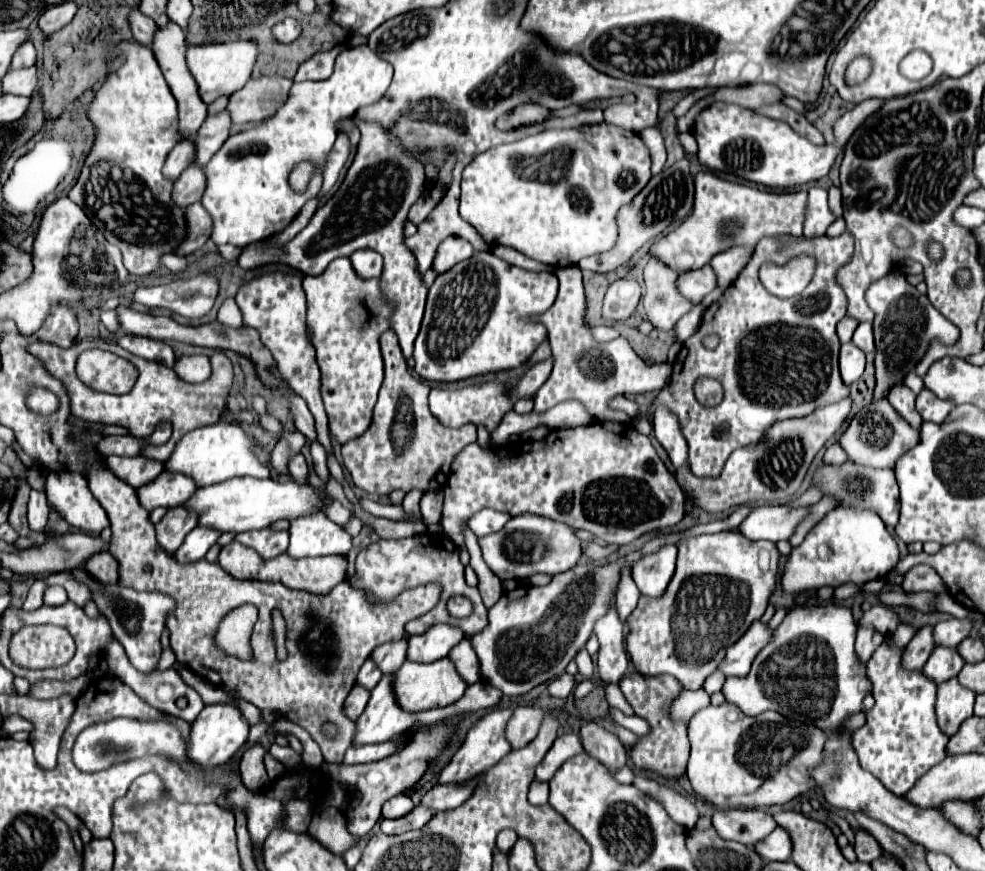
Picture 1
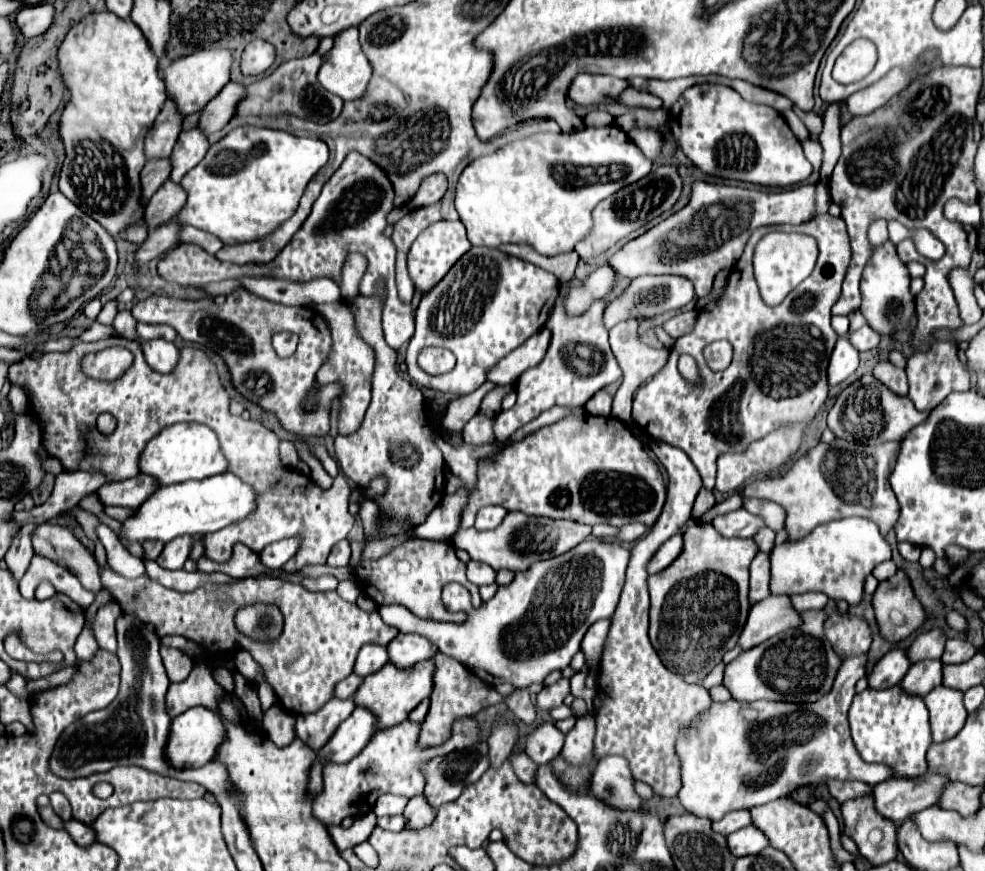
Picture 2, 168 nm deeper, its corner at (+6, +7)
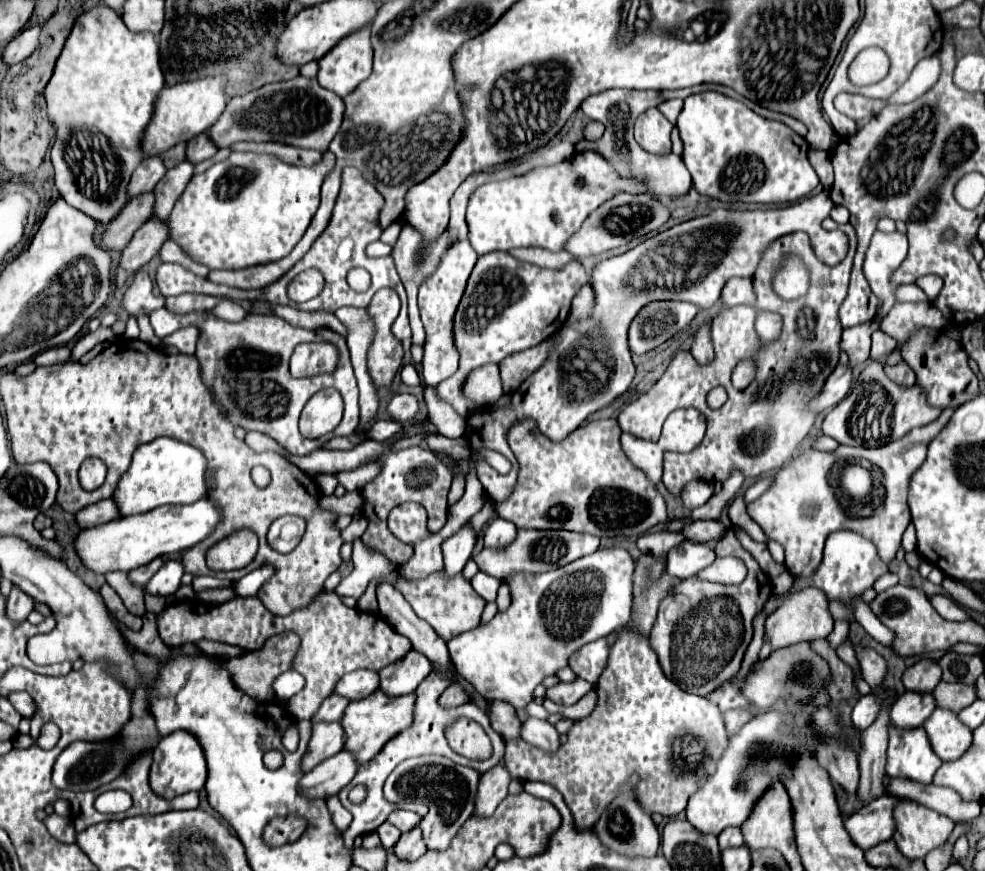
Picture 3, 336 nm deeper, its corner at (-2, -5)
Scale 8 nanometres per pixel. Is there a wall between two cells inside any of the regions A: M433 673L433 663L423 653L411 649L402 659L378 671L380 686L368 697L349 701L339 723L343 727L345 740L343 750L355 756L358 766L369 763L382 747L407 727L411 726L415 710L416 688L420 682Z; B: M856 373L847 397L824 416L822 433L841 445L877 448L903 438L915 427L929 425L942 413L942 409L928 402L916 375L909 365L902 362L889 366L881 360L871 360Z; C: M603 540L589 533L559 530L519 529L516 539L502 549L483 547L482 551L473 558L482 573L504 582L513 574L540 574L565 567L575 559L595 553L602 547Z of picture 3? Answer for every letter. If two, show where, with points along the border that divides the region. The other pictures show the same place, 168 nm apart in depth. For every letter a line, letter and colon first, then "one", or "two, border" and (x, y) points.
A: two, border (378, 690), (391, 696), (410, 692), (414, 694)
B: two, border (884, 364), (884, 373), (899, 385), (910, 385), (917, 382)
C: one

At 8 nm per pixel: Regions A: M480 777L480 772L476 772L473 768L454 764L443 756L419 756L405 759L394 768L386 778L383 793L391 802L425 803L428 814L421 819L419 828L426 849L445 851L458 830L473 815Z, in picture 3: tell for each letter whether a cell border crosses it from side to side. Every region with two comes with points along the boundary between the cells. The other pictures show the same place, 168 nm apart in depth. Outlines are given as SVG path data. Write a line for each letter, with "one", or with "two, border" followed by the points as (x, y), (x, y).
A: one

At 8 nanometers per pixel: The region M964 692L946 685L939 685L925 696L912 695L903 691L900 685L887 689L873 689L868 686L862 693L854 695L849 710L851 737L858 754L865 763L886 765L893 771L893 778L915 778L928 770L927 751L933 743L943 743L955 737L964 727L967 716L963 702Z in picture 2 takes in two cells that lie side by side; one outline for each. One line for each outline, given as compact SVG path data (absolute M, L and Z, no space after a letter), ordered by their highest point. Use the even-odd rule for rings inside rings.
M944 684L923 696L929 711L933 743L943 743L955 737L964 727L969 714L963 696L963 691Z
M900 685L887 689L873 689L868 686L862 693L854 695L849 710L851 737L858 754L865 763L886 765L893 771L893 778L915 778L928 770L927 751L933 745L929 711L923 696L903 691Z

